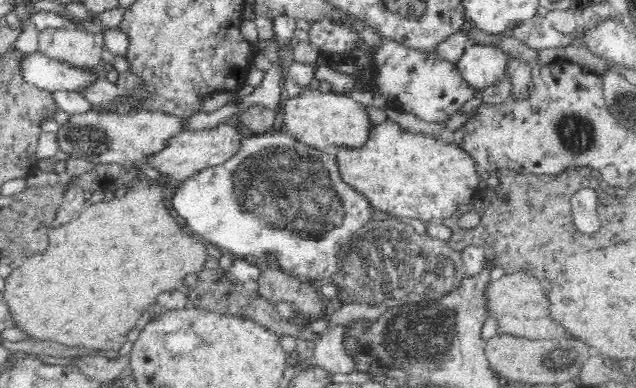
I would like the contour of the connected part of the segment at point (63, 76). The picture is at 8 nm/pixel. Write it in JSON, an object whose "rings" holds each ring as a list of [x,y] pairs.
{"rings":[[[40,51],[26,54],[22,65],[25,67],[22,74],[26,81],[34,84],[45,94],[54,93],[54,91],[82,94],[106,75],[102,66],[94,70],[74,66],[68,62],[50,58]]]}

